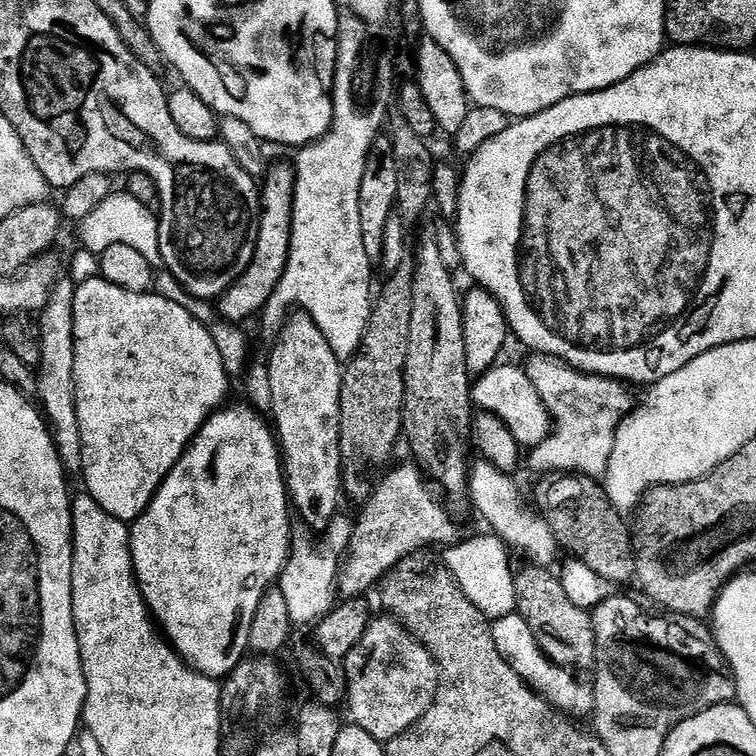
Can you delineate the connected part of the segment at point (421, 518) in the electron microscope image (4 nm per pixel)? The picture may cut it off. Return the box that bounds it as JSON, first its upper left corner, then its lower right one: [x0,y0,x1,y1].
[336,464,462,595]

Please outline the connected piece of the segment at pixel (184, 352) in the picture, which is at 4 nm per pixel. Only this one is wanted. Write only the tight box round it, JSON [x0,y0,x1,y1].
[73,278,230,522]

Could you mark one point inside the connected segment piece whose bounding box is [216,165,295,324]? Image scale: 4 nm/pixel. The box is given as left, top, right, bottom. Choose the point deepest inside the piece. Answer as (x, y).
(248, 294)

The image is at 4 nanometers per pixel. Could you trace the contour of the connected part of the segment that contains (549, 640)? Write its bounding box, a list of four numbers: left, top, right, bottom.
[515,566,596,671]

